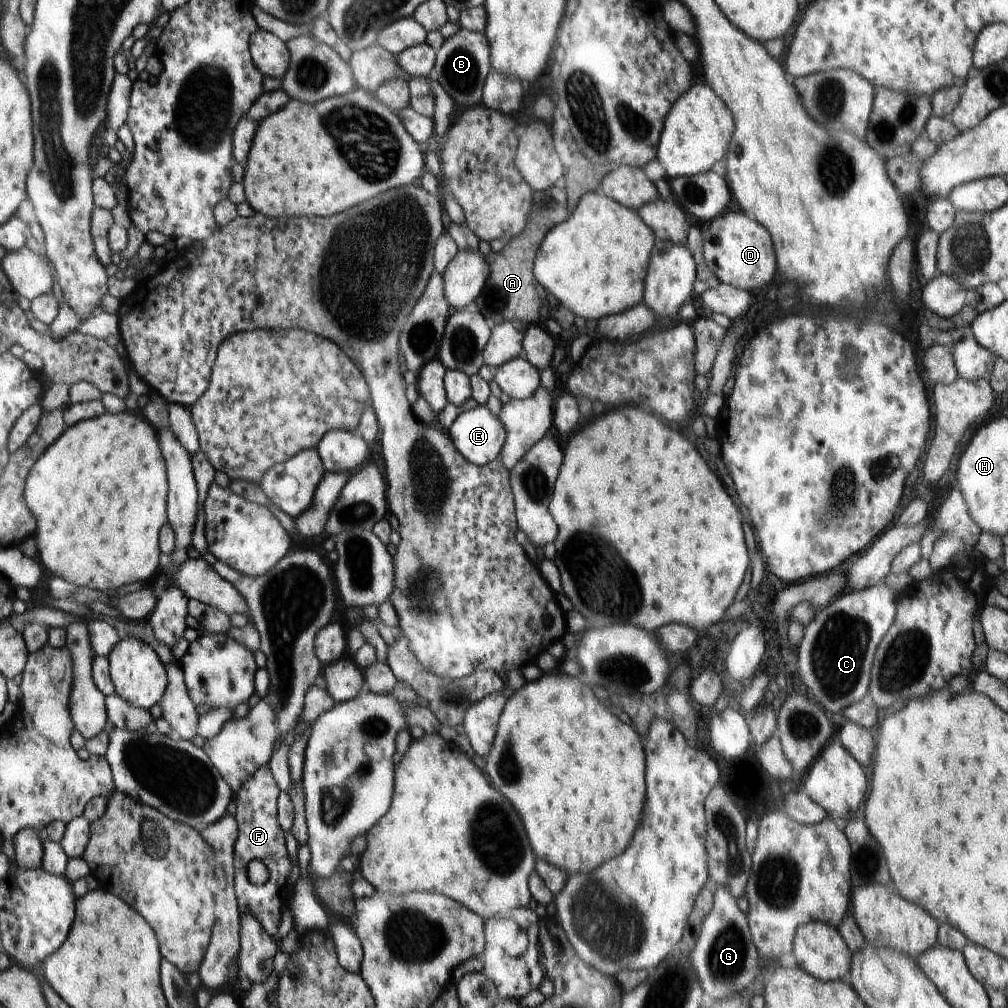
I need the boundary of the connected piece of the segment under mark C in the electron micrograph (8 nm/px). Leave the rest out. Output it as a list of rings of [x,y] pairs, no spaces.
[[[884,581],[861,591],[842,592],[824,608],[815,611],[815,617],[804,626],[796,675],[806,686],[809,698],[822,704],[834,717],[868,694],[877,646],[894,622],[896,596]]]

